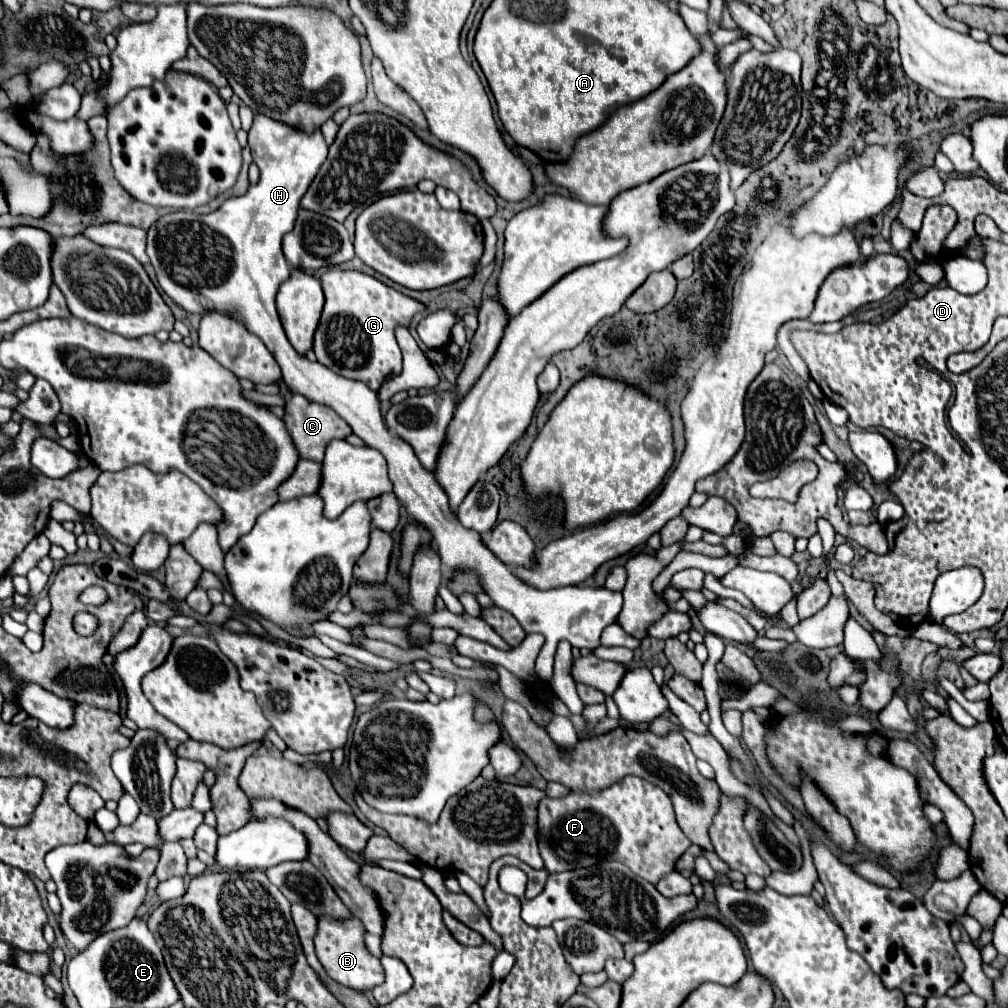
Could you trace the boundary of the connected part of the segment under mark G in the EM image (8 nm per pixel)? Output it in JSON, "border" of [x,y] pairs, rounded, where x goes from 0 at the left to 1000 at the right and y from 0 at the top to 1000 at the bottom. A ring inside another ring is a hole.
{"border":[[[325,268],[317,274],[317,278],[319,278],[323,302],[321,302],[319,315],[317,315],[317,321],[312,331],[310,345],[312,345],[313,357],[341,375],[357,377],[365,385],[377,387],[379,379],[383,379],[385,375],[391,375],[399,369],[399,347],[391,335],[393,321],[407,321],[407,317],[413,310],[423,308],[421,302],[401,294],[399,290],[395,290],[395,288],[383,284],[381,280],[369,276],[361,270],[355,270],[355,268]]]}

